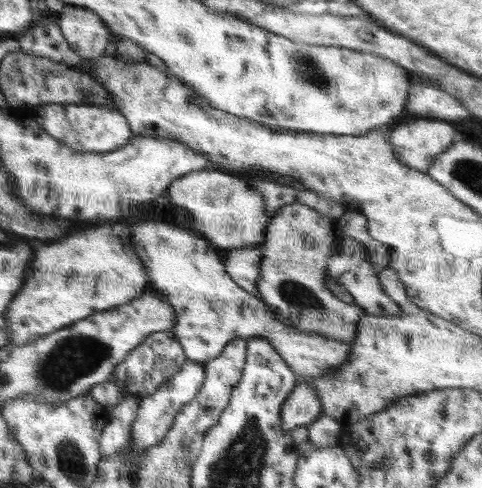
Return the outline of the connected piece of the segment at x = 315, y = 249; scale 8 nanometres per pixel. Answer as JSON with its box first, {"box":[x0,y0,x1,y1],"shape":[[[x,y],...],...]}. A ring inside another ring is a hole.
{"box":[258,202,400,343],"shape":[[[294,202],[294,204],[288,204],[282,206],[276,214],[268,221],[267,228],[265,229],[265,242],[264,242],[264,254],[262,254],[261,267],[260,267],[260,277],[258,277],[258,294],[260,298],[266,304],[269,304],[273,309],[274,313],[277,314],[278,318],[281,318],[283,321],[288,323],[291,327],[294,327],[305,333],[314,333],[318,332],[325,337],[338,339],[342,342],[353,343],[358,334],[358,323],[360,322],[360,317],[364,315],[397,315],[400,313],[400,308],[396,302],[392,300],[385,292],[382,290],[378,275],[374,272],[372,265],[364,258],[366,258],[366,251],[364,250],[364,245],[360,241],[350,237],[347,238],[346,235],[340,231],[338,223],[333,220],[328,220],[326,216],[321,213],[318,213],[315,209],[310,206],[301,204],[300,202]],[[326,280],[334,280],[336,284],[340,284],[344,290],[347,290],[351,293],[352,302],[344,302],[340,300],[326,285]]]}

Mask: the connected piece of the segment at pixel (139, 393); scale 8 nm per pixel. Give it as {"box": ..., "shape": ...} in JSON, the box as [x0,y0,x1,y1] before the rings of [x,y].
{"box":[113,330,187,399],"shape":[[[160,330],[150,334],[144,338],[144,342],[140,342],[138,346],[118,366],[116,366],[113,375],[113,381],[120,386],[124,397],[132,399],[142,399],[156,392],[164,384],[168,382],[168,378],[172,378],[181,366],[187,362],[183,346],[178,342],[176,335],[170,330]]]}

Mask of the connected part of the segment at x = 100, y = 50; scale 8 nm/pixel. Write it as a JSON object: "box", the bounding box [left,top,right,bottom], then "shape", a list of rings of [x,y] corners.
{"box":[56,5,115,59],"shape":[[[78,5],[64,8],[56,16],[64,39],[80,57],[97,59],[105,54],[106,46],[115,36],[93,10]]]}

